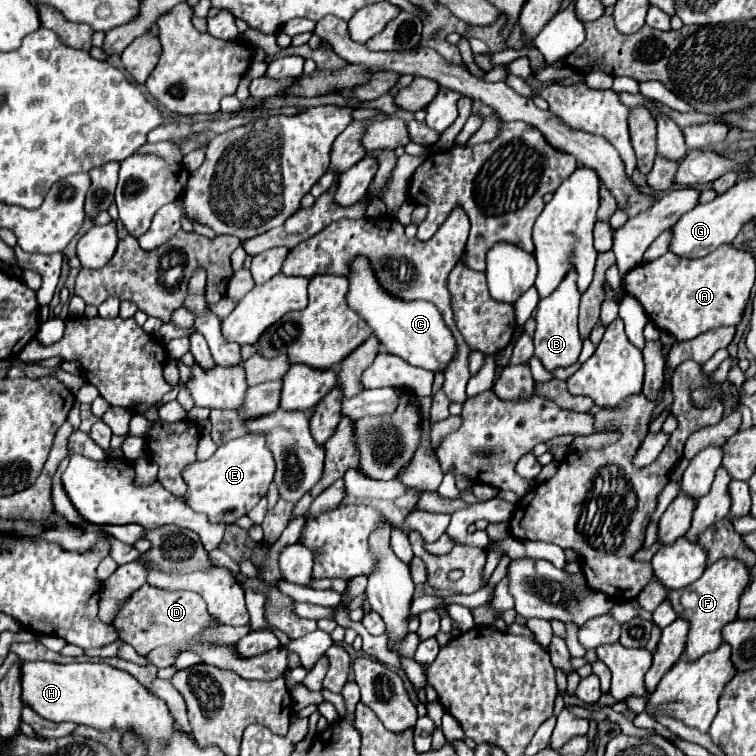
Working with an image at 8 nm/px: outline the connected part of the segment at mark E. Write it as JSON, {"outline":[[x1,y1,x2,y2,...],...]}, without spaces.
{"outline":[[247,433,221,445,207,461,195,461,183,471,183,477,189,485,185,499,193,511,205,513,209,521,233,523,259,503,273,481,273,473,275,457,267,447,267,435]]}

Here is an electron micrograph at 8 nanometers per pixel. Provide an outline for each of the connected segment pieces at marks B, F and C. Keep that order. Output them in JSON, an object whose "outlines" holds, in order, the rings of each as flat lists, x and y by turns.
{"outlines":[[[573,269,565,275,565,281,549,295,543,297,537,305,537,331,535,331,535,355,541,359,547,371,553,371,555,367,567,367,573,365,581,353,581,339,577,331,577,313,579,313,579,289,577,289,577,273]],[[721,559,709,565,699,581,685,589,669,591,667,597,673,603,673,609,679,617,687,619,691,623,687,645,685,645,685,657,689,661,699,659,701,655,715,651,723,641,721,641,721,629,729,621,737,619,737,609,739,609,739,597,749,581,749,571,741,561,737,559]],[[355,257,349,263,349,291,347,303,359,313,365,323,373,329,375,337,381,343,381,351,399,355,411,365,429,369,429,371,443,371,445,365,455,355,455,341,451,331,445,327,441,313,433,303,427,301,405,301,401,297,393,297,377,279,369,257]]]}

